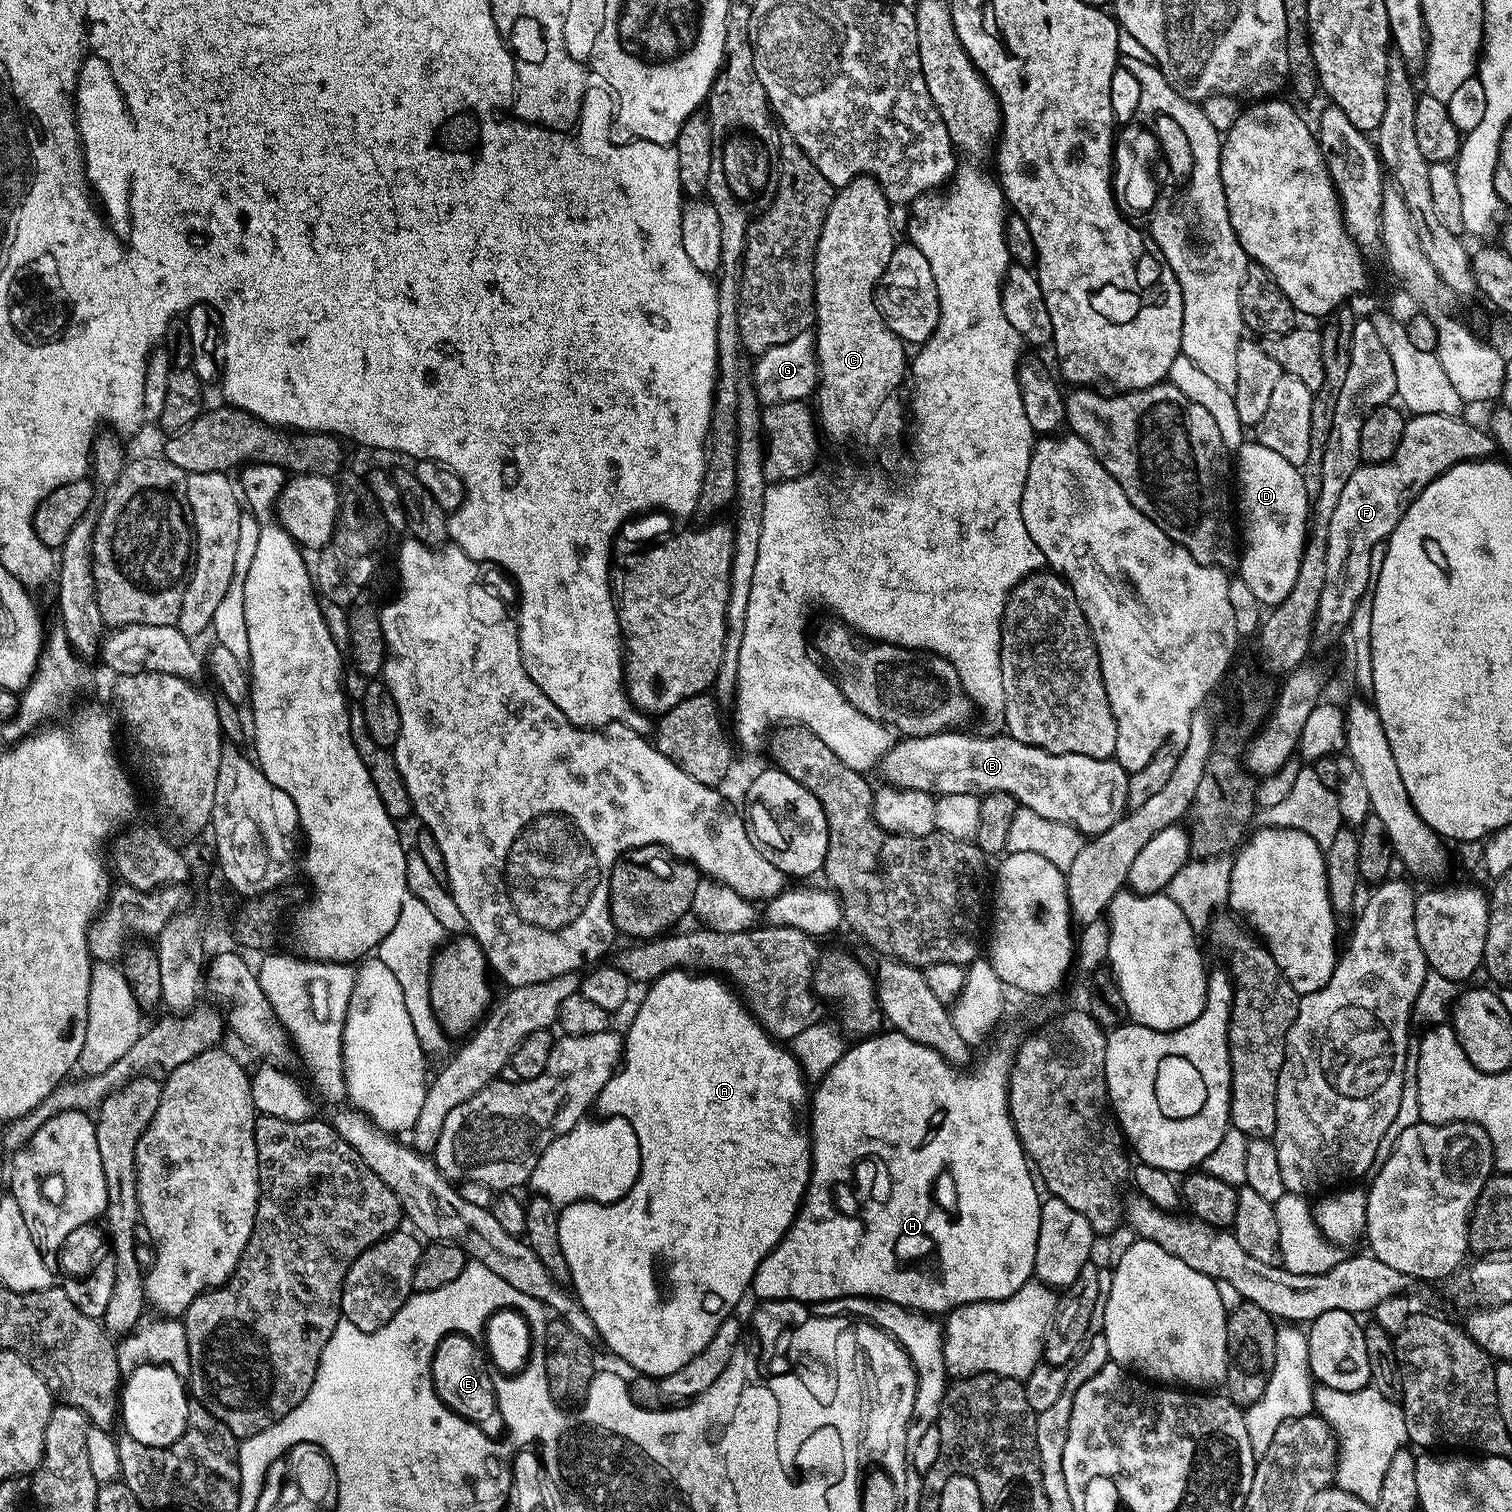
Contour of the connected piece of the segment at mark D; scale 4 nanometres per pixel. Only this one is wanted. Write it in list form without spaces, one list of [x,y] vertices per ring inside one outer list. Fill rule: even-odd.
[[[1245,442],[1234,456],[1234,480],[1240,483],[1238,516],[1244,519],[1242,551],[1238,556],[1239,579],[1250,586],[1260,605],[1281,604],[1285,591],[1298,578],[1298,566],[1310,532],[1310,497],[1301,469],[1286,462],[1282,454],[1274,454],[1270,446]]]

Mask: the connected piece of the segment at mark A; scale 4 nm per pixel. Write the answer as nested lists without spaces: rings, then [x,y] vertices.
[[[671,970],[664,976],[658,977],[652,983],[647,985],[648,993],[644,996],[644,1001],[636,1008],[636,1013],[632,1016],[632,1021],[628,1024],[628,1033],[625,1031],[622,1036],[622,1063],[617,1067],[615,1073],[608,1079],[608,1084],[602,1086],[599,1097],[592,1104],[591,1115],[600,1122],[618,1123],[619,1125],[627,1125],[632,1130],[634,1138],[636,1138],[636,1152],[638,1152],[638,1168],[640,1173],[634,1182],[634,1186],[624,1197],[613,1204],[600,1204],[597,1200],[582,1199],[575,1200],[572,1204],[563,1205],[559,1209],[560,1217],[558,1218],[558,1242],[562,1242],[562,1254],[566,1254],[566,1266],[570,1266],[570,1274],[572,1275],[571,1287],[574,1290],[574,1296],[579,1301],[584,1312],[593,1320],[599,1339],[604,1342],[605,1346],[613,1352],[620,1360],[625,1360],[632,1372],[653,1378],[663,1378],[674,1374],[674,1370],[686,1366],[686,1362],[690,1362],[690,1358],[694,1358],[694,1354],[698,1354],[710,1342],[710,1338],[714,1338],[714,1334],[718,1330],[718,1326],[722,1326],[722,1322],[726,1317],[733,1315],[740,1304],[740,1299],[751,1289],[752,1279],[758,1270],[758,1266],[771,1252],[780,1245],[780,1240],[792,1227],[796,1221],[796,1213],[800,1210],[800,1205],[804,1202],[804,1191],[808,1189],[808,1177],[810,1175],[810,1092],[806,1087],[804,1073],[801,1072],[798,1062],[793,1058],[791,1051],[783,1043],[770,1042],[768,1032],[756,1017],[753,1016],[745,1005],[744,1000],[734,991],[731,992],[729,985],[723,979],[717,978],[712,974],[693,974],[688,970]]]

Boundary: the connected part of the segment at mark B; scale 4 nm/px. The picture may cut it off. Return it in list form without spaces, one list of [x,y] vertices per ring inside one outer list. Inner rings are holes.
[[[945,730],[932,736],[900,738],[889,747],[879,761],[878,769],[891,787],[901,790],[912,788],[916,792],[953,796],[963,792],[972,794],[1006,792],[1016,799],[1017,805],[1042,814],[1054,822],[1070,824],[1085,837],[1091,838],[1109,830],[1125,816],[1128,805],[1128,777],[1130,773],[1116,759],[1099,760],[1086,754],[1054,754],[1026,742],[1018,742],[1012,736],[963,736],[960,730]],[[1036,787],[1044,788],[1039,796]]]

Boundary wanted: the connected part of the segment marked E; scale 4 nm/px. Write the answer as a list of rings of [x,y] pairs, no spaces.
[[[450,1338],[446,1340],[440,1347],[440,1352],[436,1356],[436,1390],[440,1390],[440,1396],[446,1398],[446,1404],[450,1404],[454,1410],[460,1410],[464,1412],[470,1420],[486,1420],[490,1416],[496,1416],[496,1422],[486,1422],[486,1428],[488,1432],[492,1432],[492,1438],[498,1436],[496,1432],[496,1426],[498,1426],[498,1420],[504,1418],[504,1410],[496,1404],[496,1368],[486,1364],[484,1362],[484,1352],[486,1348],[480,1346],[480,1342],[470,1342],[470,1340],[462,1340],[462,1338]]]

